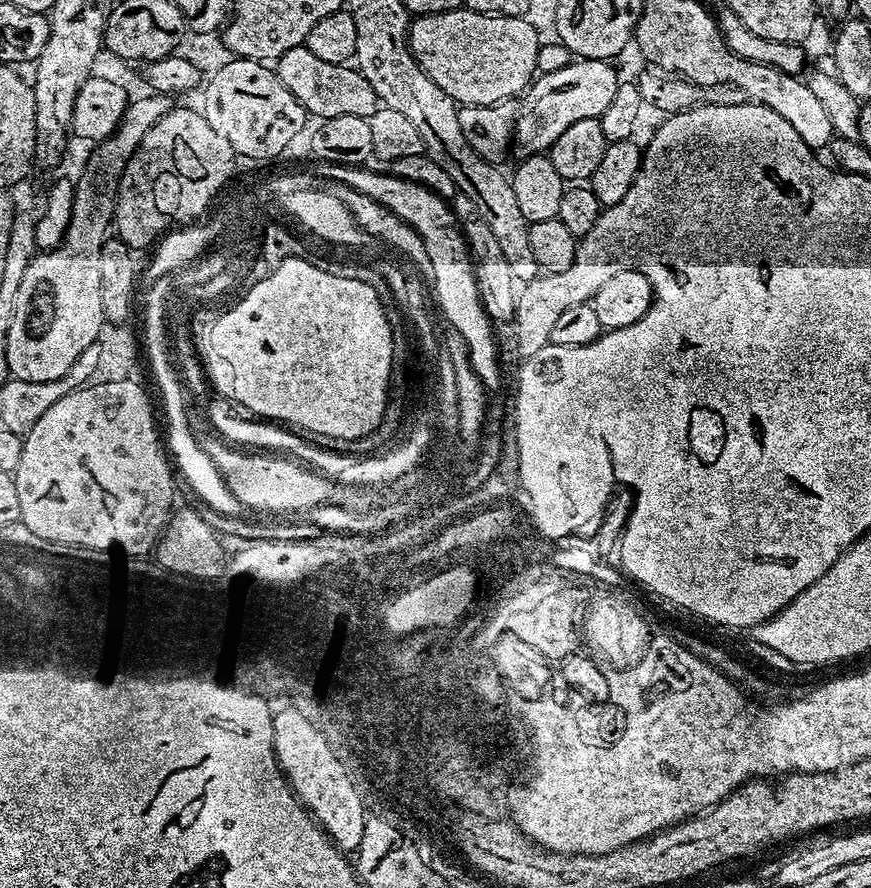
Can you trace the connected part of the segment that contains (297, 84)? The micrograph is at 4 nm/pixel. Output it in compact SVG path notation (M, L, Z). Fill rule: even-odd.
M306 46L286 50L286 54L282 54L279 58L278 71L282 86L286 86L290 94L294 94L294 98L304 107L309 117L320 116L321 121L338 118L342 114L367 118L373 116L378 107L370 82L366 82L366 78L362 78L362 74L357 72L355 67L326 62L315 54L310 54Z

